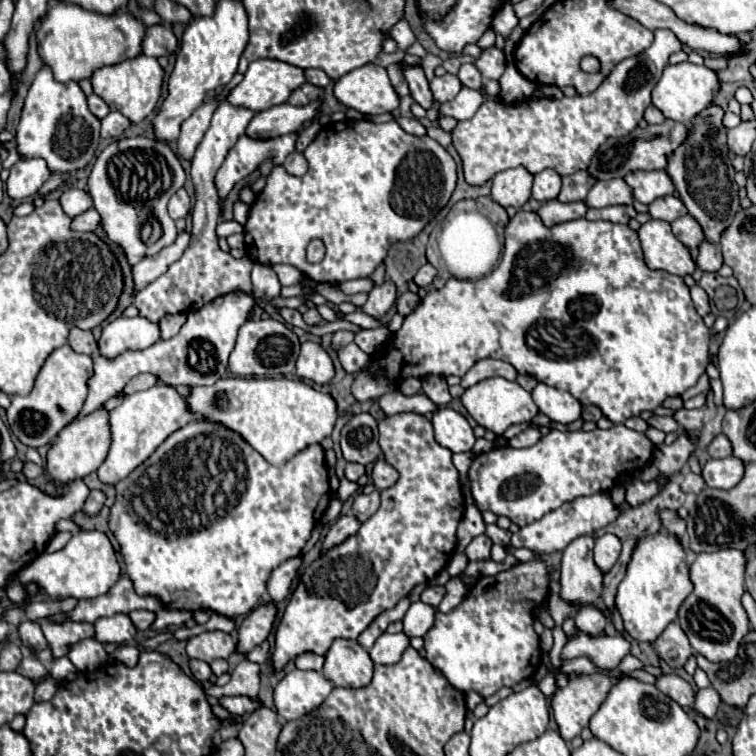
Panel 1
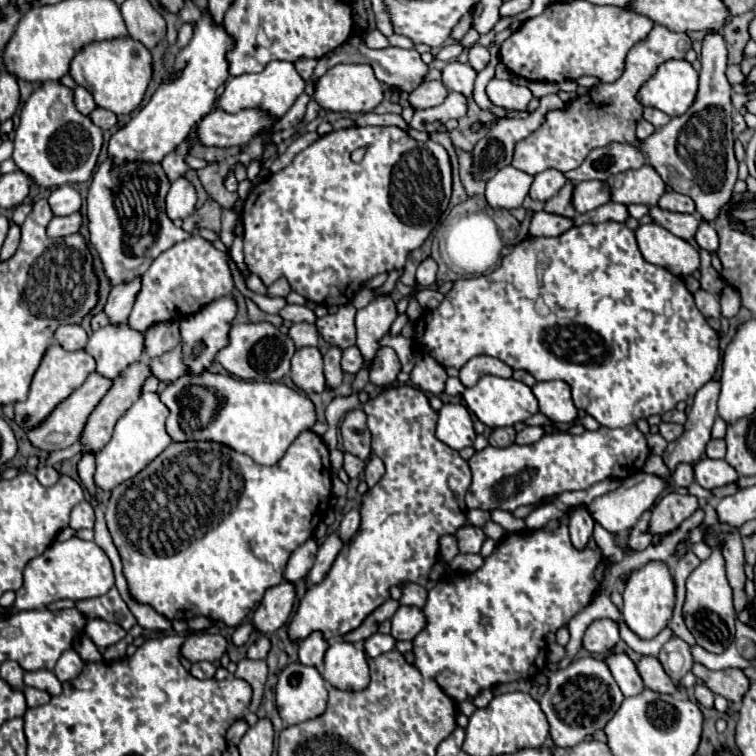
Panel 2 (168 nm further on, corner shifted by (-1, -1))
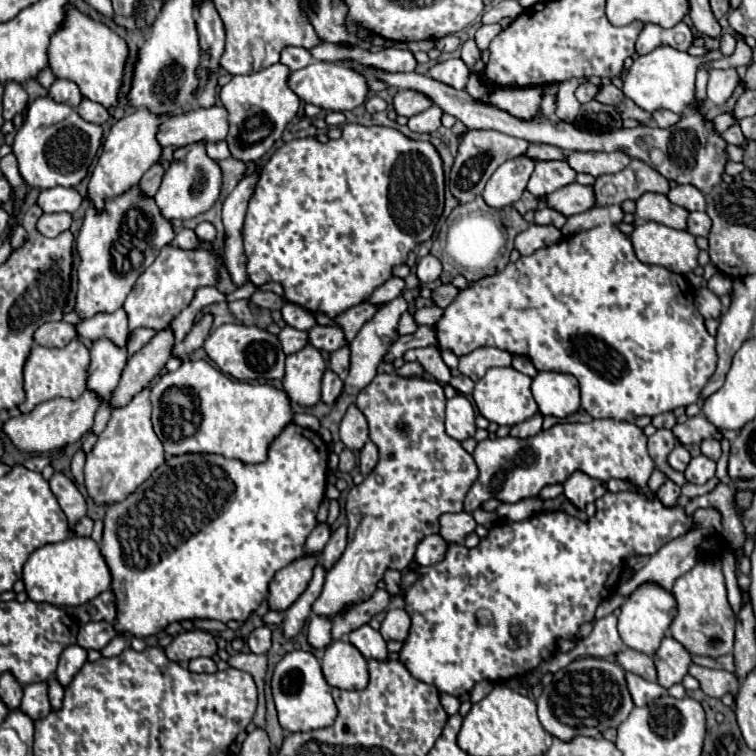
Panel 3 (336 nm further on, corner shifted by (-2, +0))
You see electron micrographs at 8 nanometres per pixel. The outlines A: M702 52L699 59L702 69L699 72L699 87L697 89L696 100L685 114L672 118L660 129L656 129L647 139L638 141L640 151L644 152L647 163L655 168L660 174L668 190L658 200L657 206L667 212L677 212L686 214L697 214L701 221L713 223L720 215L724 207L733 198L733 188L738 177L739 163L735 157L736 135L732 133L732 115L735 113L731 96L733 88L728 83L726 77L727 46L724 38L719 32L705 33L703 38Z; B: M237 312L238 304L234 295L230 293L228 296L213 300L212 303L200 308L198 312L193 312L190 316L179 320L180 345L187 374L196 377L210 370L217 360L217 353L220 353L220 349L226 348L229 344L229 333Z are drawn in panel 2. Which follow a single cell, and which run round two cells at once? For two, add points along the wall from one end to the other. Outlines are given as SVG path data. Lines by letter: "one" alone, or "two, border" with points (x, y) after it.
A: two, border (668, 189), (670, 188), (687, 195), (693, 201), (696, 213)
B: one

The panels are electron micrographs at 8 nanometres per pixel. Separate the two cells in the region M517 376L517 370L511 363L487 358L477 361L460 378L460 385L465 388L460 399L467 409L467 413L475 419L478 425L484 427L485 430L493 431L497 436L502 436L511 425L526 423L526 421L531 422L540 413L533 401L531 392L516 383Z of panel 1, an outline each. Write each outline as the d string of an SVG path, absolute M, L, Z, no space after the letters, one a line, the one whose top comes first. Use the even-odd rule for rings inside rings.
M493 358L480 359L460 378L460 385L468 389L471 385L475 385L475 383L479 383L479 381L489 377L503 377L509 381L516 381L517 376L517 370L507 361Z
M489 377L471 385L465 389L460 399L467 413L477 424L485 430L493 431L497 436L502 436L511 425L531 422L540 413L530 391L523 389L516 381L509 381L503 377Z

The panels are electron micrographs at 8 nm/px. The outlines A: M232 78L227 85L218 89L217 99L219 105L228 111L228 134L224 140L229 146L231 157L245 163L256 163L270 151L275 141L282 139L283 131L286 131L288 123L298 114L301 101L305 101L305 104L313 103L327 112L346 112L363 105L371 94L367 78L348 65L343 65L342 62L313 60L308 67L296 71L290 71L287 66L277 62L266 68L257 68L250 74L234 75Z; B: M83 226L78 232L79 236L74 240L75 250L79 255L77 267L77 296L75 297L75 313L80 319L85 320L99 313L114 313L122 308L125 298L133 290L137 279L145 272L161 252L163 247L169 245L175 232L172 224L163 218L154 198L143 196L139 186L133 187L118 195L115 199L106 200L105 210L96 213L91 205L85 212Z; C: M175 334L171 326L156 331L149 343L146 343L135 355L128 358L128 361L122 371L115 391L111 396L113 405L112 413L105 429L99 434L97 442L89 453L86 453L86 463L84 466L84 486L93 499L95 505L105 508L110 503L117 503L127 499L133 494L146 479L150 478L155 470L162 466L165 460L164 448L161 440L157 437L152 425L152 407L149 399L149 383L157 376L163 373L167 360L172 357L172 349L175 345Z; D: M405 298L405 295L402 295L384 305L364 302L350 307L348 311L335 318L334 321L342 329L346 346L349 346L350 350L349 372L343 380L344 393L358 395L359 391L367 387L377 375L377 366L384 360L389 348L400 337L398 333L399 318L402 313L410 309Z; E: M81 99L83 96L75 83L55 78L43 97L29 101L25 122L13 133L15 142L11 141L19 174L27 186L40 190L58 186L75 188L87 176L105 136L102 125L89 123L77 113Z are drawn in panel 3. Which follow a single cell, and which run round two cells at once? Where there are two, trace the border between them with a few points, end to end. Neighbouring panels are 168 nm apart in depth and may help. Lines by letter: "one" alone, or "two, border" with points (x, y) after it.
A: two, border (290, 71), (286, 82), (288, 87), (301, 100)
B: one
C: two, border (147, 387), (141, 388), (125, 404), (113, 408)
D: two, border (382, 305), (358, 330), (348, 345)
E: two, border (45, 94), (57, 102), (63, 102), (75, 108)

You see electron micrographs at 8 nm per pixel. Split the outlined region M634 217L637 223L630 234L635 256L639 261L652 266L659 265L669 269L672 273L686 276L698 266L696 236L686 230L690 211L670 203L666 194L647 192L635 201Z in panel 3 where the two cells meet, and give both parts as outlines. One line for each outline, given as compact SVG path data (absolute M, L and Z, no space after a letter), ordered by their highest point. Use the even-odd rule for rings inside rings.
M647 192L635 201L634 217L640 222L654 221L672 229L686 230L690 211L670 203L666 194Z
M637 221L633 233L630 234L630 238L635 256L642 263L652 264L652 266L659 265L669 269L672 273L684 277L687 273L693 272L698 266L697 257L700 251L696 244L696 236L689 234L687 230L672 229L654 221Z

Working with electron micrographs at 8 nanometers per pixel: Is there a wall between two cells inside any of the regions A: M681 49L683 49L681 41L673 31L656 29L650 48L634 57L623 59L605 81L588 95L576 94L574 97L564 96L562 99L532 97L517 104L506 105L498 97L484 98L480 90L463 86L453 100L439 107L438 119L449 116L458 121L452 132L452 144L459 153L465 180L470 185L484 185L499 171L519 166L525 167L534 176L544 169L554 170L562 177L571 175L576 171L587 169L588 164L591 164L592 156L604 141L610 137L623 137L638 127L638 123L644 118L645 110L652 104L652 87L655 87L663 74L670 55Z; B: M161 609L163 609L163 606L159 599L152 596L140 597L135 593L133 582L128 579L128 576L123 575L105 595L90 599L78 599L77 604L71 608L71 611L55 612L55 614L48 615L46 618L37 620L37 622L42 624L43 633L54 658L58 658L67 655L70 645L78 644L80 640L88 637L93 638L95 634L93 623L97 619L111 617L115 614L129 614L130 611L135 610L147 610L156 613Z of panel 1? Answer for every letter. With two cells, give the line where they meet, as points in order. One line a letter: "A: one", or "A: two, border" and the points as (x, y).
A: two, border (484, 98), (469, 118), (458, 121)
B: two, border (45, 618), (53, 622), (76, 621), (90, 622), (92, 624)

